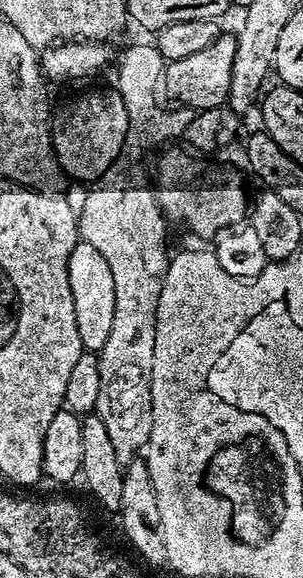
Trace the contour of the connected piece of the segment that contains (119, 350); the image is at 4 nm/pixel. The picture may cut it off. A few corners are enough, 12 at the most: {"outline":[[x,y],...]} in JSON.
{"outline":[[118,174],[87,192],[81,241],[112,272],[93,413],[118,461],[152,428],[168,222]]}

